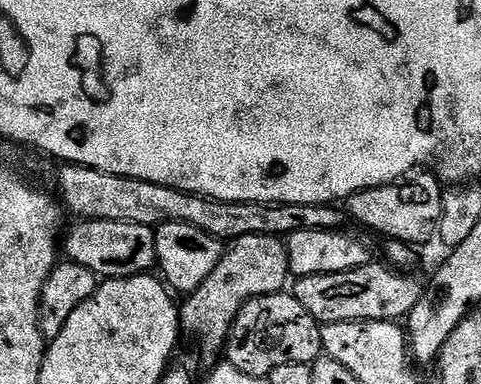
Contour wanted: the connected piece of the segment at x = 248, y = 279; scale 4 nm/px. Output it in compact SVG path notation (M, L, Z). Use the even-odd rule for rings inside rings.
M242 235L238 240L231 242L227 246L224 258L214 267L210 273L210 279L202 283L202 287L194 293L189 293L183 298L179 306L180 323L185 334L193 333L200 337L200 349L204 353L216 353L225 348L228 334L232 331L232 324L236 321L238 311L250 299L261 297L262 295L274 295L275 293L285 292L284 285L290 281L288 271L288 246L281 238L271 237L270 235Z

